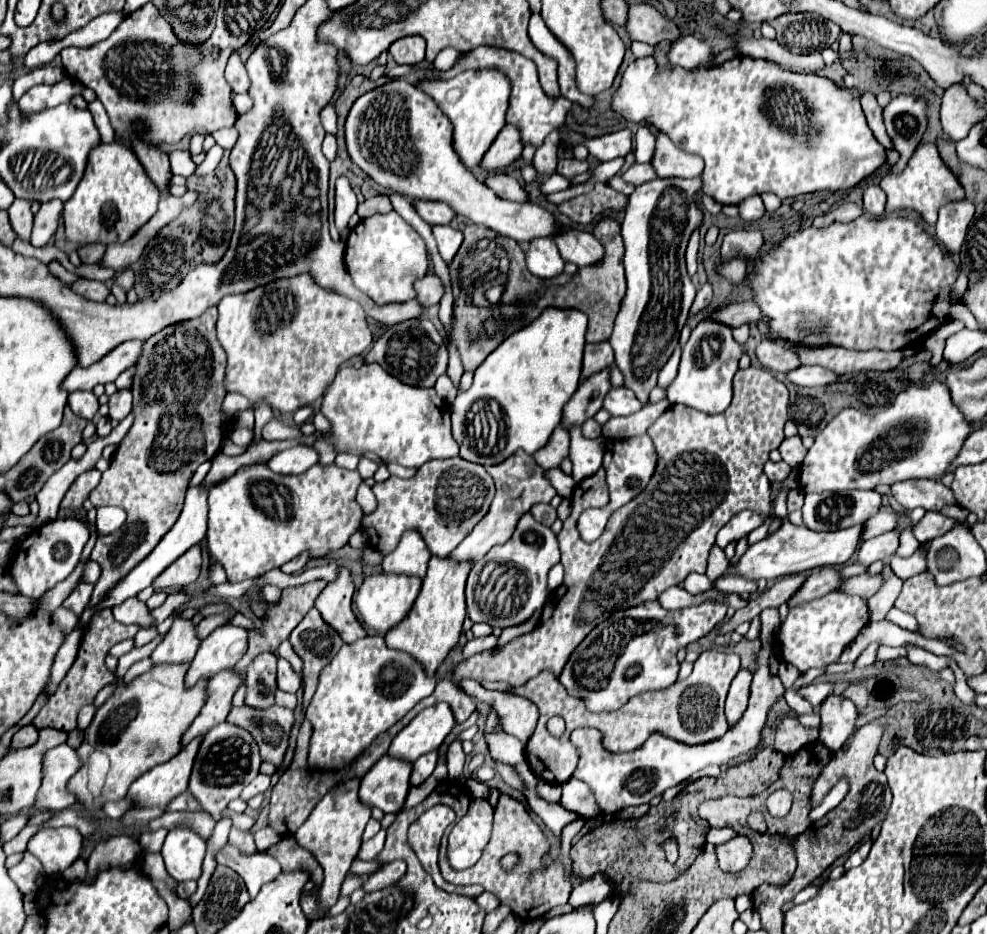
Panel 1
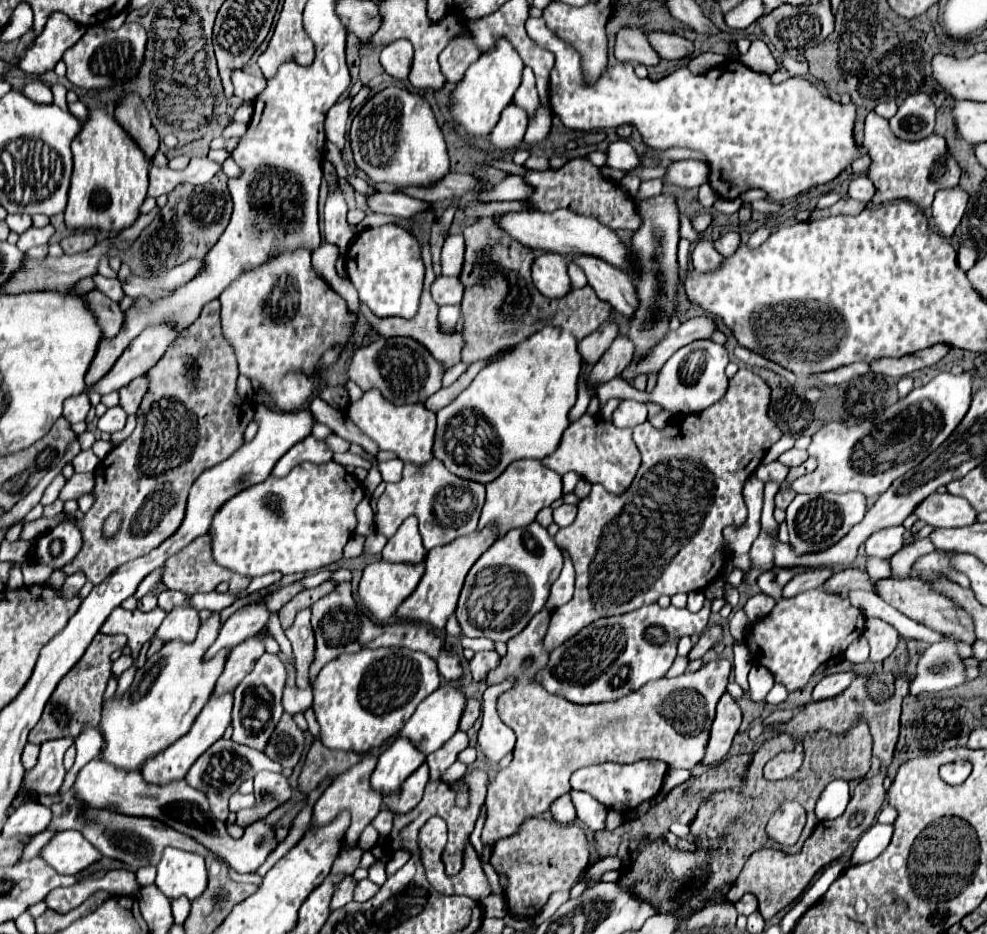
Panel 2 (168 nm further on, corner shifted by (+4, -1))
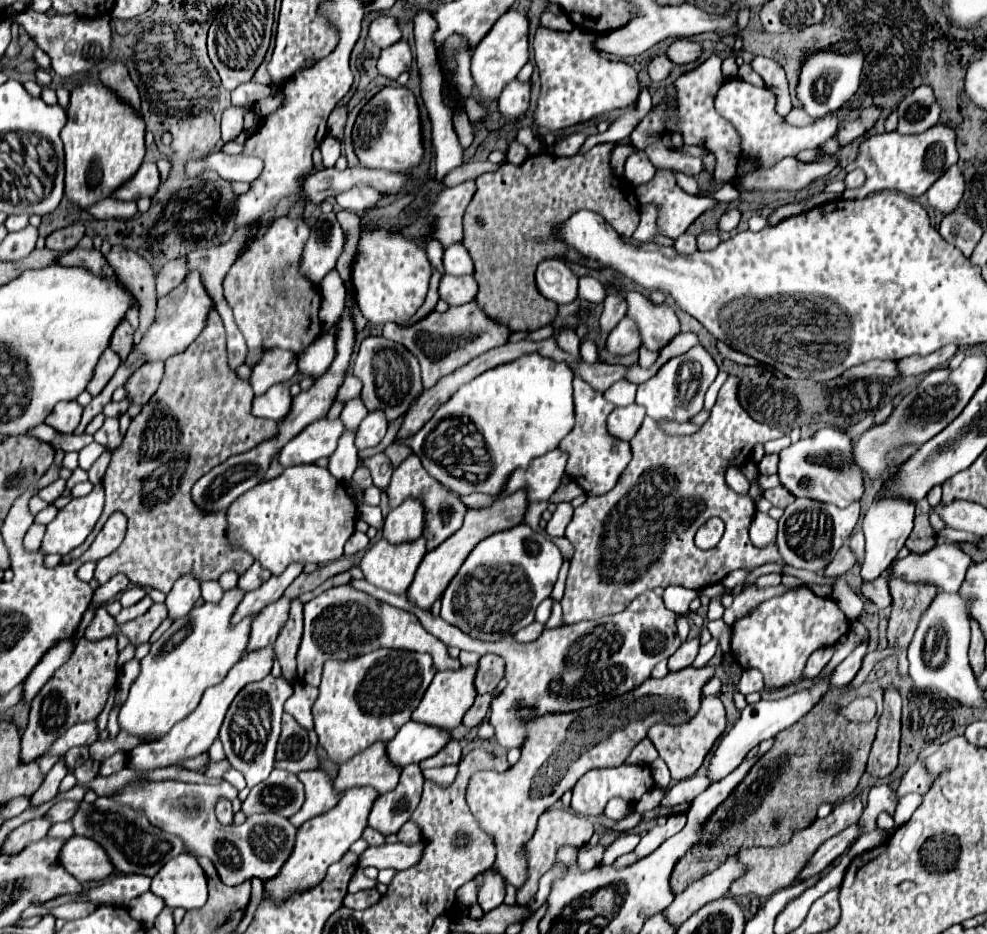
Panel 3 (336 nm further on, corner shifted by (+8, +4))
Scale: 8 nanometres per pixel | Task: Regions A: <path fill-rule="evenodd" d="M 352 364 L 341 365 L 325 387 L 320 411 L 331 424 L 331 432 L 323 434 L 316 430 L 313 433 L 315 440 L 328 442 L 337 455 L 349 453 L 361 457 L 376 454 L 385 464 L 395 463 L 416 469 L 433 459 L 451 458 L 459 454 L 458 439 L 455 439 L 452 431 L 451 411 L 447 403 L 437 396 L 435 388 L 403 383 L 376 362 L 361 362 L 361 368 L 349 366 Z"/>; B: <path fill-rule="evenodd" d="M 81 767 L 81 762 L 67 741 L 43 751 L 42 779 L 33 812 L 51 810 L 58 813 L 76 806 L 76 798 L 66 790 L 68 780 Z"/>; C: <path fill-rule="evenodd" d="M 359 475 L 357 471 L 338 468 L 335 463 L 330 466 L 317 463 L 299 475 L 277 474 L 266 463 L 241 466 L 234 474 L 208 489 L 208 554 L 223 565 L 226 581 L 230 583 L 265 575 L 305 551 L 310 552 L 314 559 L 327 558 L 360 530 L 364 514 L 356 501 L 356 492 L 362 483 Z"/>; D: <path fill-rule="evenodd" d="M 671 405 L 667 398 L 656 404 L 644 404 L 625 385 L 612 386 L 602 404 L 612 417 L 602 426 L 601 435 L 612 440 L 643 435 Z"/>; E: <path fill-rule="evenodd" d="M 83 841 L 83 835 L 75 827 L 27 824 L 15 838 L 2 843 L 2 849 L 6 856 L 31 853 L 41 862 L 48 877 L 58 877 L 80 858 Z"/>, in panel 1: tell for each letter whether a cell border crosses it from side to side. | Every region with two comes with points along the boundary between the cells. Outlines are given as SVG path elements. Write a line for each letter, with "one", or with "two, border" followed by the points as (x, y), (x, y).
A: one
B: one
C: one
D: two, border (645, 404), (627, 415), (612, 417)
E: two, border (41, 826), (27, 840), (26, 852)

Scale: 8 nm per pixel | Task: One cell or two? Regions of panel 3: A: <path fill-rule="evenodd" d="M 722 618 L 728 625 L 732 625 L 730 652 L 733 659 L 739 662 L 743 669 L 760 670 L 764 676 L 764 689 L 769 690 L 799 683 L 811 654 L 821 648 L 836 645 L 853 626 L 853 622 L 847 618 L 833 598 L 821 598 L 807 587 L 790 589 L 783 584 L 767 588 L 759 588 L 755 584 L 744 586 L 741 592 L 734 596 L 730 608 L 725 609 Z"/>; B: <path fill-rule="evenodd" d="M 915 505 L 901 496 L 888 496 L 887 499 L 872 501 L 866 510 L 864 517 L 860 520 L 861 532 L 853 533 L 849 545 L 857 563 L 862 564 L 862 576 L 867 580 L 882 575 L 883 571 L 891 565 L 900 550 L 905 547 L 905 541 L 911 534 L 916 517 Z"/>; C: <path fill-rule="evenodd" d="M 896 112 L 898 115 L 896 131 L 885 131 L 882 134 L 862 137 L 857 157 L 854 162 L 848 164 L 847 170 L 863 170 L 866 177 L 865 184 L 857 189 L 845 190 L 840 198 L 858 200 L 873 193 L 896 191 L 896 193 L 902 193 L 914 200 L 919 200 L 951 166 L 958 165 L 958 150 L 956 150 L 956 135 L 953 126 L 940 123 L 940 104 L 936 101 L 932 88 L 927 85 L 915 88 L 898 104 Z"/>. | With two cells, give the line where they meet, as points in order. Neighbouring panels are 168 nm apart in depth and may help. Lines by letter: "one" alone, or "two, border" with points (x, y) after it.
A: two, border (790, 589), (781, 595), (761, 601), (748, 613), (739, 617), (731, 624)
B: two, border (861, 531), (865, 542), (862, 563)
C: two, border (939, 123), (920, 133), (901, 134), (895, 131)

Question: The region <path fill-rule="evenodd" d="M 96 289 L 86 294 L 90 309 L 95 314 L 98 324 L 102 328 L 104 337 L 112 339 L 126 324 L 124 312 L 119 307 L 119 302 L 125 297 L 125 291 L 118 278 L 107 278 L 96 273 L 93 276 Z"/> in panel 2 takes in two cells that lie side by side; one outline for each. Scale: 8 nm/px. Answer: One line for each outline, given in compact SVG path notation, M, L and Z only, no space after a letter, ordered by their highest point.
M96 273L93 276L93 281L94 283L96 283L95 284L96 289L104 293L104 295L107 295L107 297L113 300L113 302L119 304L119 302L123 299L123 297L126 296L124 294L125 291L122 288L123 286L121 282L119 282L118 278L117 279L107 278Z
M98 289L88 292L86 298L87 302L90 303L90 309L98 320L98 324L102 328L104 337L108 339L117 337L126 324L124 312L121 311L118 303L113 302Z

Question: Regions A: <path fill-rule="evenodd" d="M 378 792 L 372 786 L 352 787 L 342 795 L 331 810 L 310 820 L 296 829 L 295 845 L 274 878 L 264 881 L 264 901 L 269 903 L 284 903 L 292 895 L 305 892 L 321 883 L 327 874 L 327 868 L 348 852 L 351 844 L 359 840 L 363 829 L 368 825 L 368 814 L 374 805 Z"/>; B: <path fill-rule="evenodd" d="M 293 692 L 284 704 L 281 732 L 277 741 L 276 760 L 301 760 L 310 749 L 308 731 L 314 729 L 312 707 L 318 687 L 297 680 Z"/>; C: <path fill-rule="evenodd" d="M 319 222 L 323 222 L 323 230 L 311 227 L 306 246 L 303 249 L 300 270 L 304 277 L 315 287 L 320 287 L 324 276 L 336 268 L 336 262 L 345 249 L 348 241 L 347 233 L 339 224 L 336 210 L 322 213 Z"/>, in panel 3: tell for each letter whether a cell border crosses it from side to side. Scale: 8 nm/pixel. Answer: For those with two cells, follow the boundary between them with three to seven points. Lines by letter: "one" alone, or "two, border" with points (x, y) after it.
A: one
B: two, border (284, 712), (286, 711), (308, 730)
C: one

